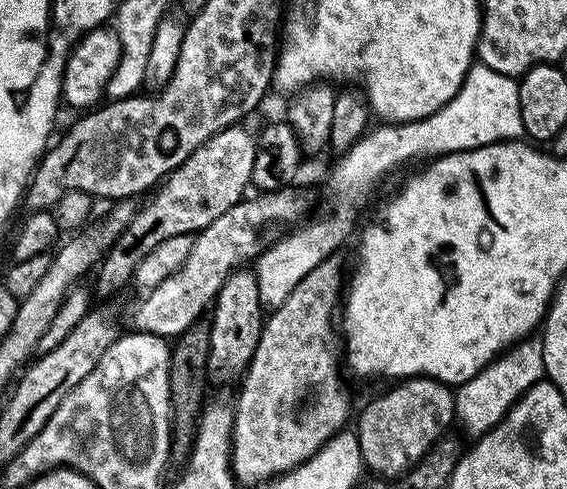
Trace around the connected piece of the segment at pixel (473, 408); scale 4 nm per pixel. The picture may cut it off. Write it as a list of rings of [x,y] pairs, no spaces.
[[[525,339],[504,350],[485,369],[476,374],[455,390],[455,420],[464,424],[468,433],[483,435],[490,432],[499,421],[514,407],[514,403],[534,383],[545,380],[544,360],[542,359],[542,340]]]

